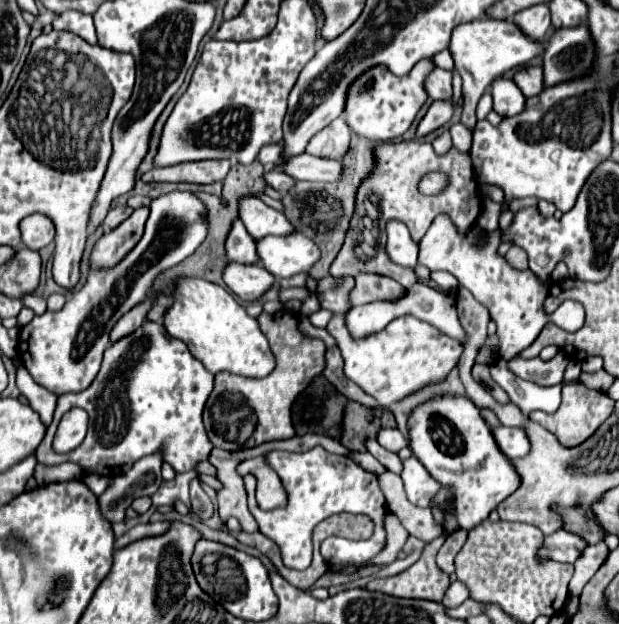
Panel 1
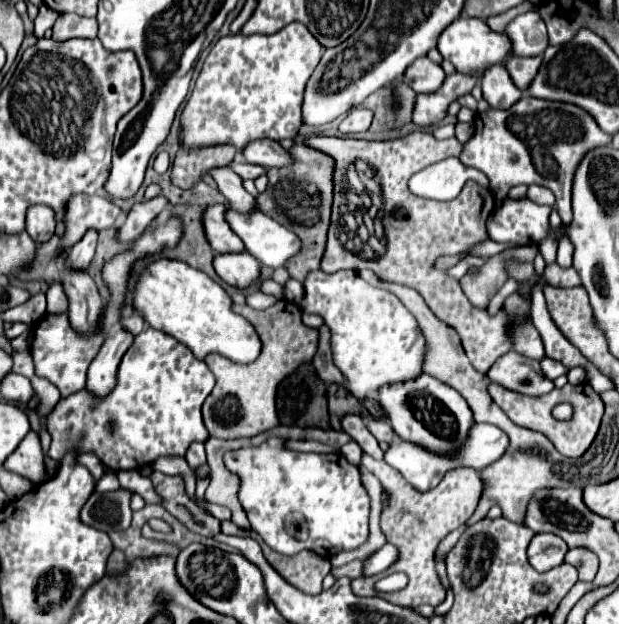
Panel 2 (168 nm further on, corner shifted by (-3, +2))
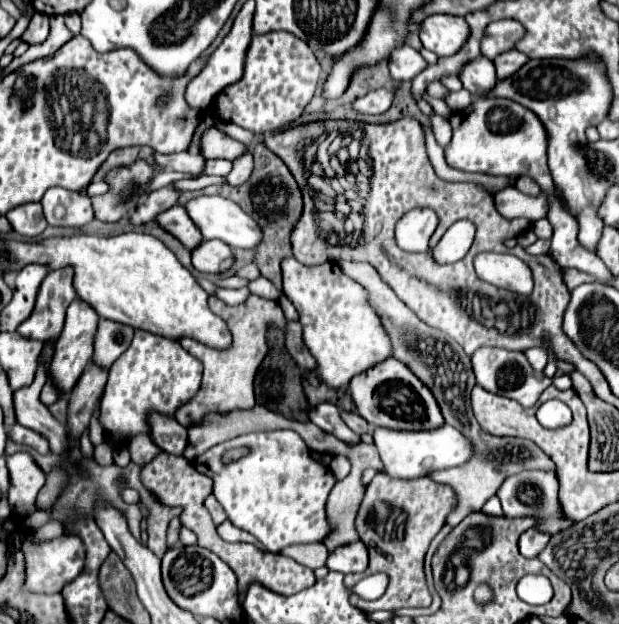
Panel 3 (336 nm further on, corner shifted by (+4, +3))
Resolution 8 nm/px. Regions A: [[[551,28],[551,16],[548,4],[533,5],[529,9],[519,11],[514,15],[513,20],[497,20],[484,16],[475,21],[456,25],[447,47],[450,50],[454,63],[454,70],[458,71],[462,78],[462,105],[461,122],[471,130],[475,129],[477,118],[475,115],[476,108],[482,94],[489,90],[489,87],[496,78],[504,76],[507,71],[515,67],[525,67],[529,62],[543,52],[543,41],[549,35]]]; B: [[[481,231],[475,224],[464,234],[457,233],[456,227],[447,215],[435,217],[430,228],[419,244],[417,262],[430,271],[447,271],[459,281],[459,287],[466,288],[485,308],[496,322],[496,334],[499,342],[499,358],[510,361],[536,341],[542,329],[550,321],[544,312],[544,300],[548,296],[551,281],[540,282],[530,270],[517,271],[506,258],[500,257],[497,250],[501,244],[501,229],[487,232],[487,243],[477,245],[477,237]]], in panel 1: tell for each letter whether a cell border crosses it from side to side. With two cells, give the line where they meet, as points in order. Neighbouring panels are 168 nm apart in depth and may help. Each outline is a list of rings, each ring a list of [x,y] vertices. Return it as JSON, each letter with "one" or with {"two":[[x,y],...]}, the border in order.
{"A":{"two":[[513,20],[521,32],[532,39],[542,42]]},"B":"one"}

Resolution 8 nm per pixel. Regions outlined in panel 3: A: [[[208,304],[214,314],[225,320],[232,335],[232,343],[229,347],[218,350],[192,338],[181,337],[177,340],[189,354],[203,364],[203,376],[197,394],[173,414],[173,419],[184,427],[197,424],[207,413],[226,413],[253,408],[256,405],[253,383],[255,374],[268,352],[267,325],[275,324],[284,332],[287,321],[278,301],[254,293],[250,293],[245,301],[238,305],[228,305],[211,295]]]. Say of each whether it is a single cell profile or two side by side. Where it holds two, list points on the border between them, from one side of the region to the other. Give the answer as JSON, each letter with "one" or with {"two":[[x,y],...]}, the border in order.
{"A":"one"}

